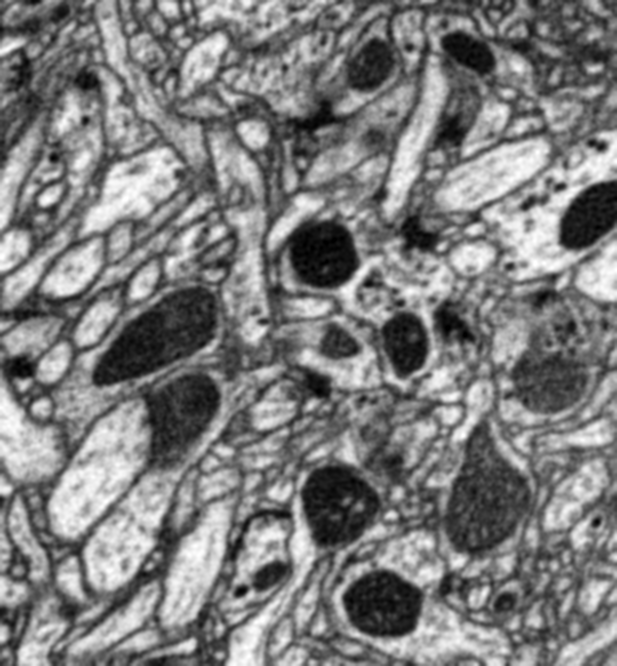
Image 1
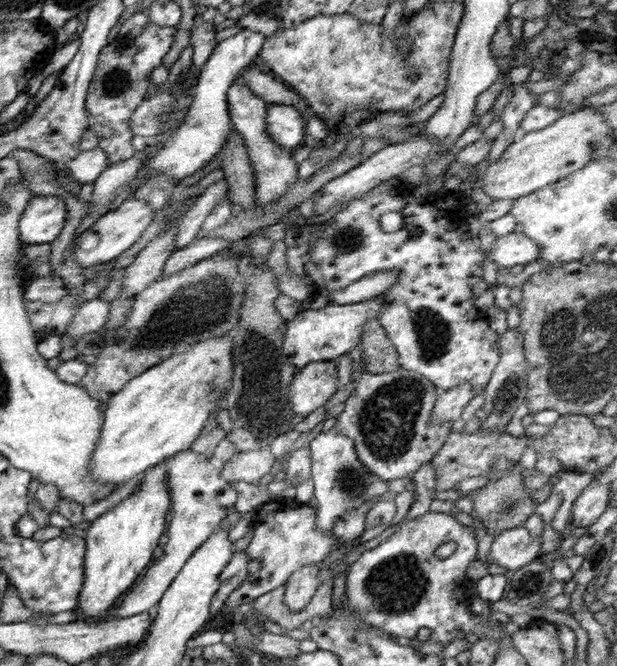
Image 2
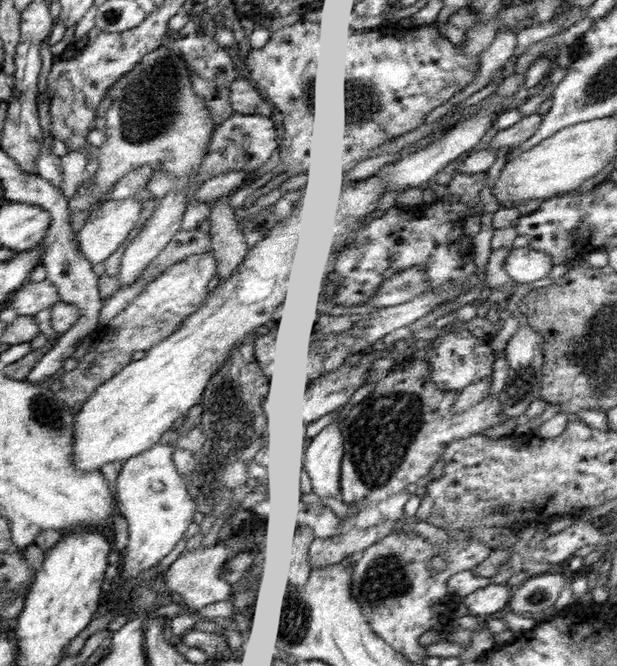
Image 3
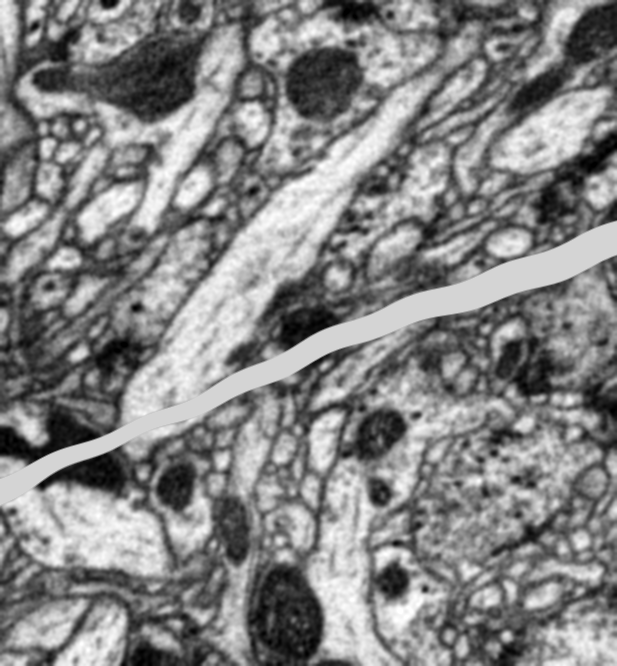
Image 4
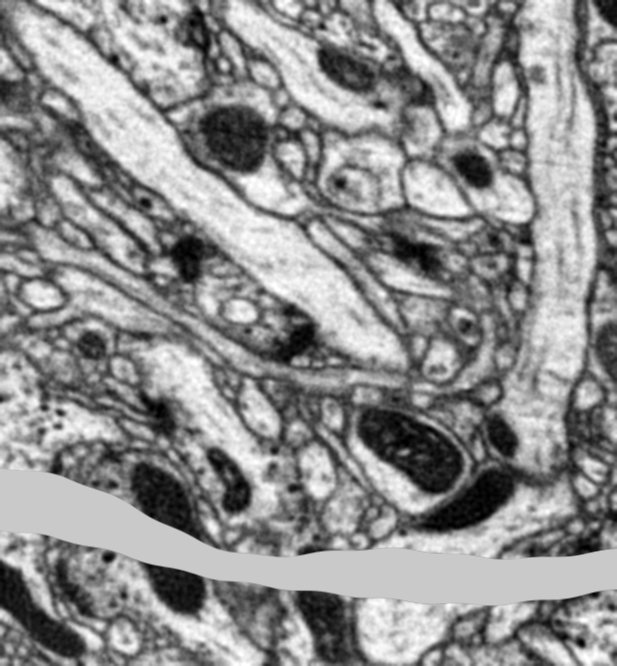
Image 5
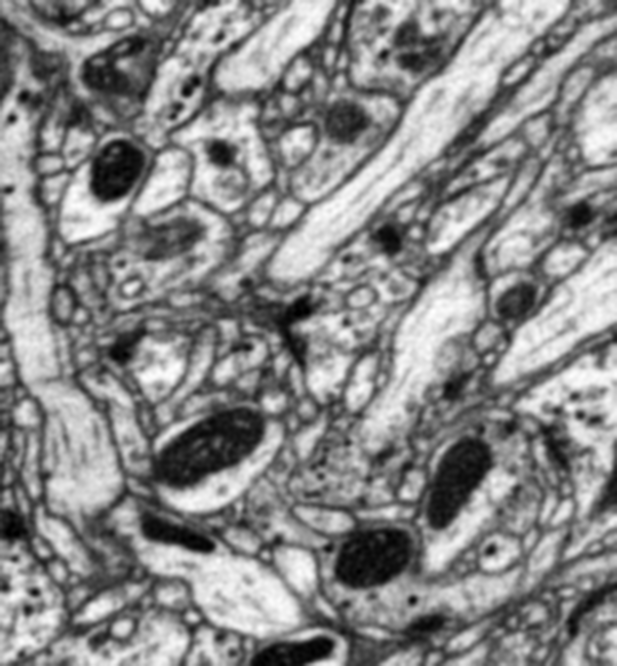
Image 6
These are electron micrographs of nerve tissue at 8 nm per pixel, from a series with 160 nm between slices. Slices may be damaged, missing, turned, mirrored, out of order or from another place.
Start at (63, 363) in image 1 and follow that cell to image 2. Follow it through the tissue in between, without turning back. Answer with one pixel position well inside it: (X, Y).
(91, 319)

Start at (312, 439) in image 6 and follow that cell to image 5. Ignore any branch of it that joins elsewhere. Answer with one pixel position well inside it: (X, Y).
(316, 464)

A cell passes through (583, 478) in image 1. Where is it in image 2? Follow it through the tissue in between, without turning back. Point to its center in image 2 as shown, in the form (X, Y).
(594, 500)

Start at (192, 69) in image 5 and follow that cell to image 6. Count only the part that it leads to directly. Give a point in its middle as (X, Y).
(408, 19)

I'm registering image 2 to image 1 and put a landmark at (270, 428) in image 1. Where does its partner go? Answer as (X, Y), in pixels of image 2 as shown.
(290, 412)

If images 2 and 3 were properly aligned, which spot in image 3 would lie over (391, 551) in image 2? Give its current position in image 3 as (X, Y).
(376, 564)

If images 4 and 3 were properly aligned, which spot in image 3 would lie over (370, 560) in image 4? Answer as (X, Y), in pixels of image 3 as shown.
(365, 550)

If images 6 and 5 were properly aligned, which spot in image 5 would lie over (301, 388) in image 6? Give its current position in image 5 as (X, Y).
(305, 392)

